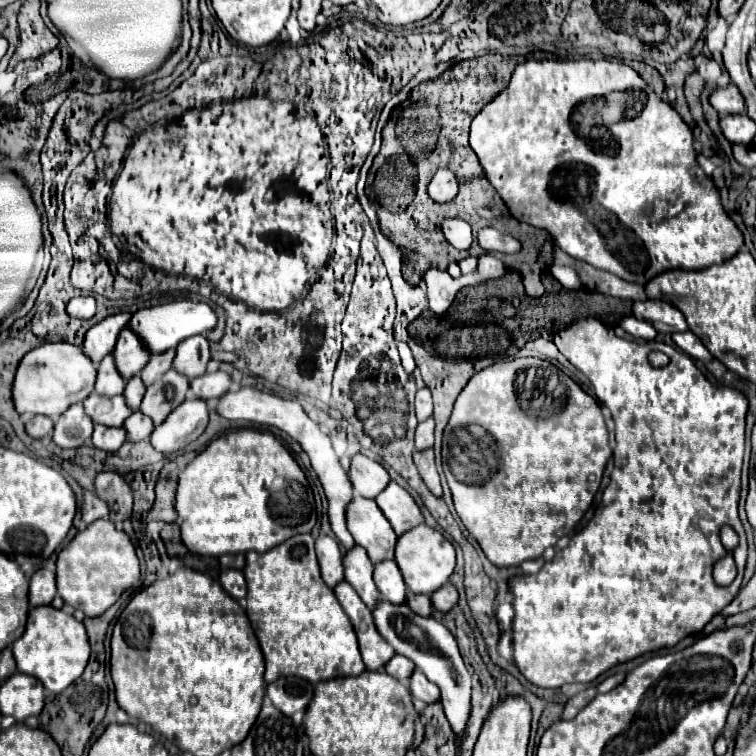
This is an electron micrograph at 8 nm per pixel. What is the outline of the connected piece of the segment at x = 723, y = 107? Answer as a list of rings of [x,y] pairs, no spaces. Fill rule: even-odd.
[[[730,84],[726,88],[718,88],[712,92],[710,96],[710,104],[722,114],[722,112],[730,112],[730,114],[744,114],[746,112],[746,102],[744,96],[740,94],[740,90]]]

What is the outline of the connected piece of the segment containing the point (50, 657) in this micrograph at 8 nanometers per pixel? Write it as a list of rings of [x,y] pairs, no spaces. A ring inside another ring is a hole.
[[[36,606],[30,608],[26,630],[22,638],[14,642],[12,654],[18,672],[40,680],[46,692],[60,694],[84,672],[90,658],[90,646],[84,624],[78,622],[72,614],[66,614],[52,606]]]

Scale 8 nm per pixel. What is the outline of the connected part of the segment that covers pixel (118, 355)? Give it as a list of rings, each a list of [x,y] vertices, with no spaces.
[[[130,328],[120,330],[112,356],[114,356],[120,376],[124,376],[124,380],[130,380],[132,376],[140,374],[140,370],[146,366],[146,362],[150,358],[148,350],[140,344],[138,336],[134,332],[130,332]]]

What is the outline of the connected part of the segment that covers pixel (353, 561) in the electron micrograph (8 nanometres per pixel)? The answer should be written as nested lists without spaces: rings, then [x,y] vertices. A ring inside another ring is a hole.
[[[354,544],[354,548],[342,556],[342,564],[344,564],[344,580],[348,580],[352,588],[356,588],[358,596],[364,600],[364,604],[368,604],[370,610],[376,608],[376,604],[380,602],[380,594],[376,592],[376,584],[372,580],[374,564],[370,562],[364,548]]]

